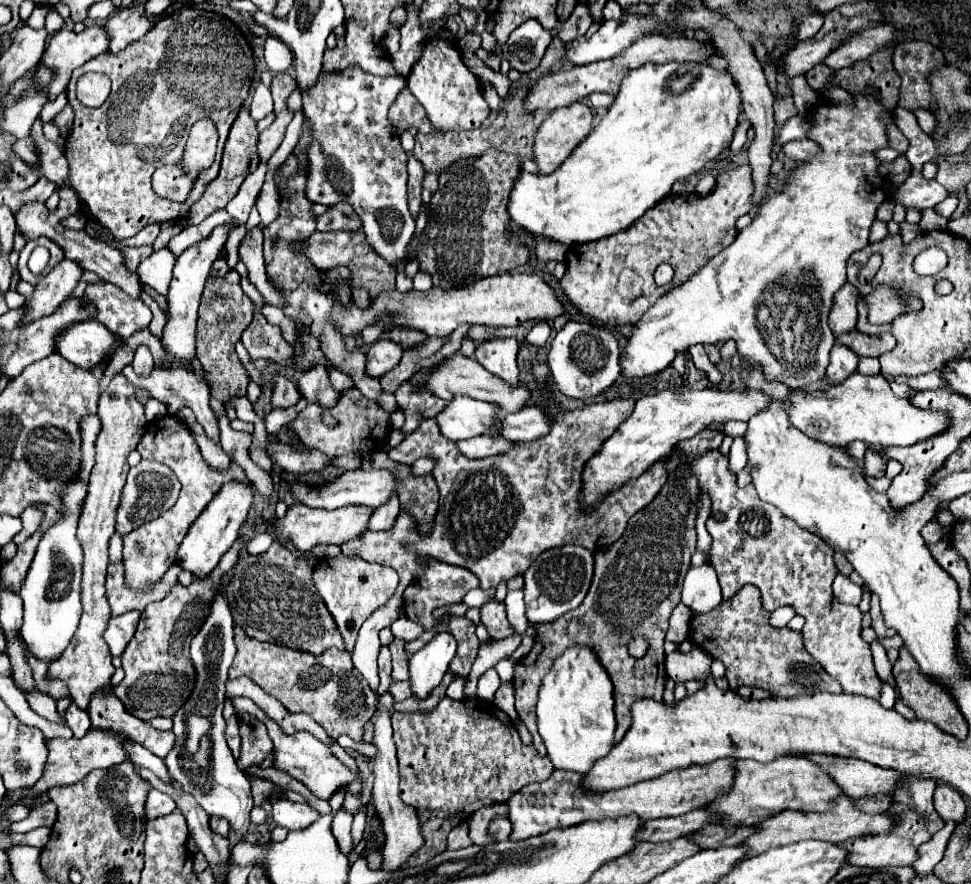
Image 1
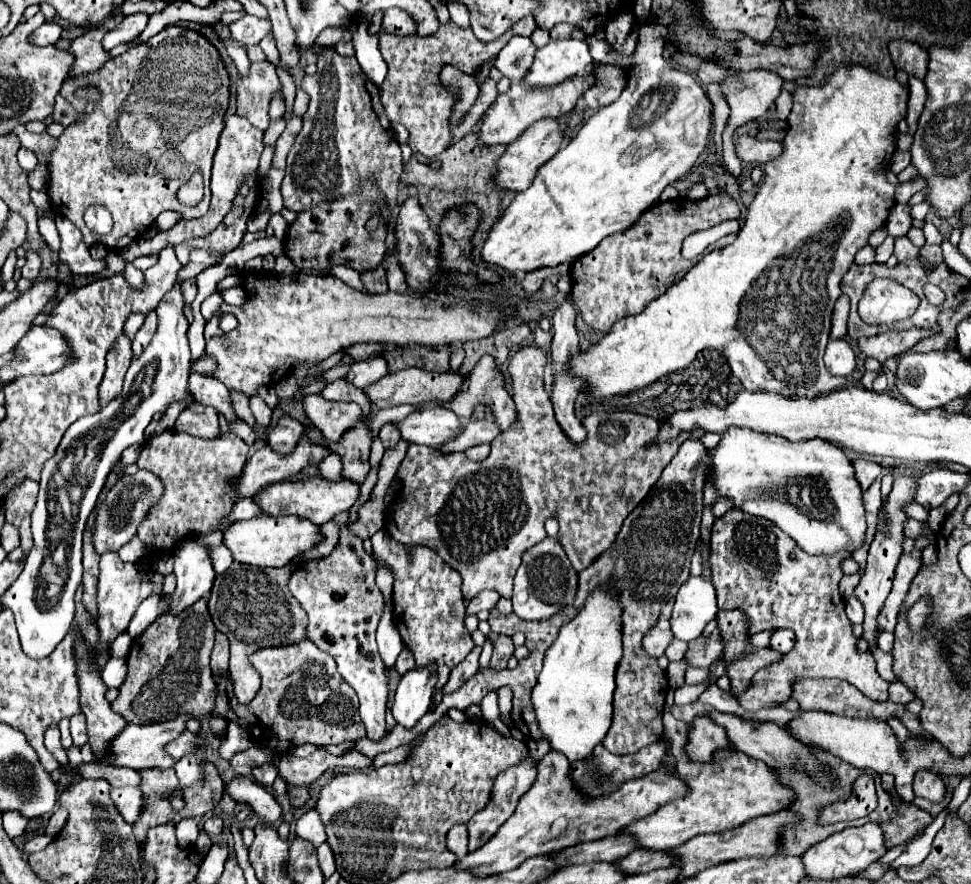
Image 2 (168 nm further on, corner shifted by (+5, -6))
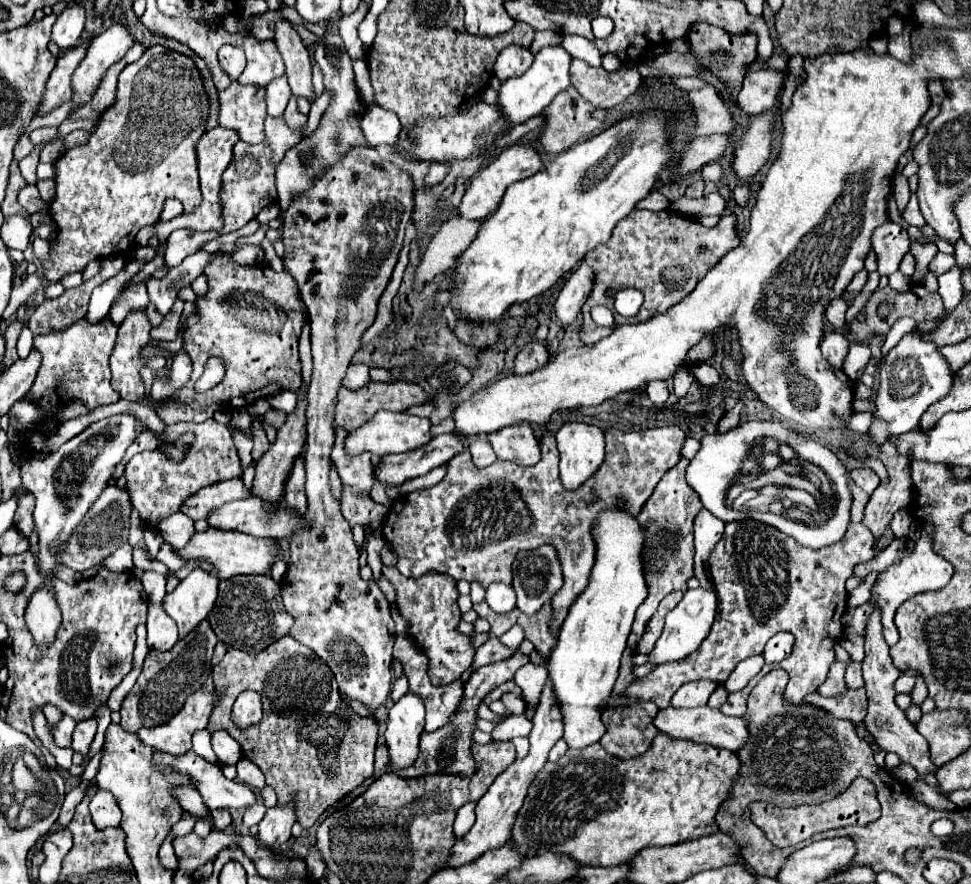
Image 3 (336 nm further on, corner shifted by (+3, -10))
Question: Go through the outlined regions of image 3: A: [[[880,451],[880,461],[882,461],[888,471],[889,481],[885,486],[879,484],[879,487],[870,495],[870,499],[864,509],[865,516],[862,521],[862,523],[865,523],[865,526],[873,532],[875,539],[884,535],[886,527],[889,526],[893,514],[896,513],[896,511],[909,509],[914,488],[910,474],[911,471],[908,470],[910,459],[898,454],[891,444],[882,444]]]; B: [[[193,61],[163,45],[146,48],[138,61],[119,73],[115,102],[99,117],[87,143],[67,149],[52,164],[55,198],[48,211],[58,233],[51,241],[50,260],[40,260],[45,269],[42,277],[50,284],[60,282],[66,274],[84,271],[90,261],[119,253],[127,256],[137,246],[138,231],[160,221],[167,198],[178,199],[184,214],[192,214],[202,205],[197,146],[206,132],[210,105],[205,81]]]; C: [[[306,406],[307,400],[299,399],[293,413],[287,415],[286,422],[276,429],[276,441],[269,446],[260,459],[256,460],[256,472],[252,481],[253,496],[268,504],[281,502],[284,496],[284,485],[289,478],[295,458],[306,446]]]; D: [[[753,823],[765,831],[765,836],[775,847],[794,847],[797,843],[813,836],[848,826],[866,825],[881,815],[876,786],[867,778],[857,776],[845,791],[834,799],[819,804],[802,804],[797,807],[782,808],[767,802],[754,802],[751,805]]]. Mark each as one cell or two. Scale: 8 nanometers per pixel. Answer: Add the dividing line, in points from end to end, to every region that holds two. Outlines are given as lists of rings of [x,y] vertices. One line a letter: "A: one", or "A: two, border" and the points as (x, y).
A: one
B: one
C: one
D: one

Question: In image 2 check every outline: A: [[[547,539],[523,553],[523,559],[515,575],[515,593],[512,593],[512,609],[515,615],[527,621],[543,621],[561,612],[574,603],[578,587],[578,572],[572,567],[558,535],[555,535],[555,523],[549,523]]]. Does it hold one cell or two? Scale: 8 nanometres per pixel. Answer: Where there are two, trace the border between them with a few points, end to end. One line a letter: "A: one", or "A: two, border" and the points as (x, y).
A: one

